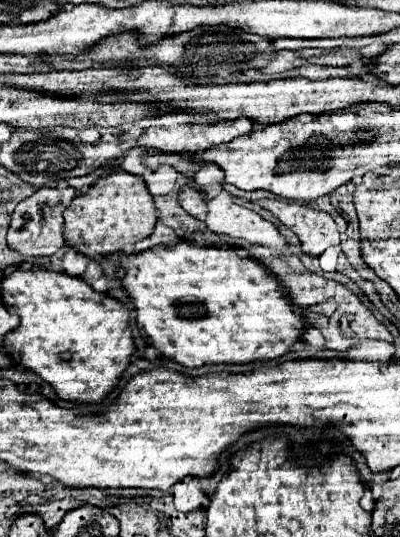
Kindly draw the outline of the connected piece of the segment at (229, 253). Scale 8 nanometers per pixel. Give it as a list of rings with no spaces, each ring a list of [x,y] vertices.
[[[180,239],[176,245],[158,245],[142,253],[122,255],[118,265],[126,271],[122,283],[136,307],[140,335],[148,345],[184,367],[278,359],[300,339],[304,319],[294,303],[286,299],[282,285],[260,263],[240,257],[236,247],[198,247]]]

